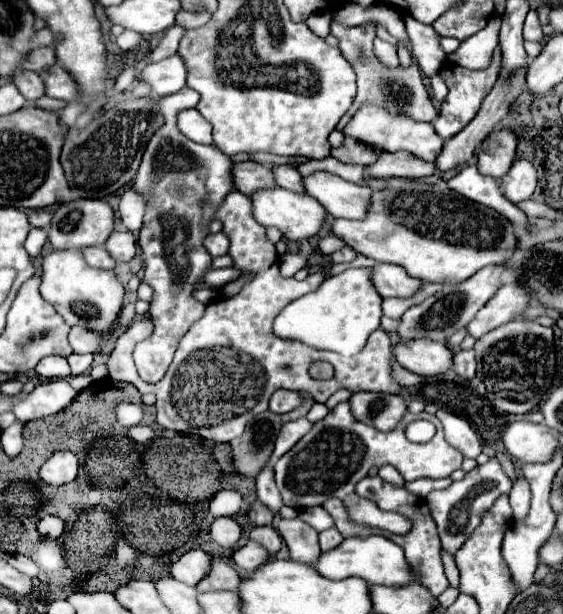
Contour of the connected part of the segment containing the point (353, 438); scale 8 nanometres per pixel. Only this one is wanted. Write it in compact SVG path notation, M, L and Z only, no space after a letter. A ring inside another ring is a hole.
M347 401L339 403L335 409L329 411L329 415L317 423L313 423L311 431L297 441L297 445L287 451L275 465L275 477L277 487L283 495L285 505L301 509L301 507L313 507L323 505L329 497L345 499L353 493L355 485L367 477L371 467L383 467L393 465L405 481L415 481L421 477L449 477L457 467L461 467L463 455L453 449L445 437L443 427L435 415L429 413L407 413L403 417L403 425L397 425L393 433L379 433L375 427L369 427L365 423L359 423L351 415L351 407ZM415 419L427 419L435 423L437 433L429 443L411 443L405 437L405 427Z

